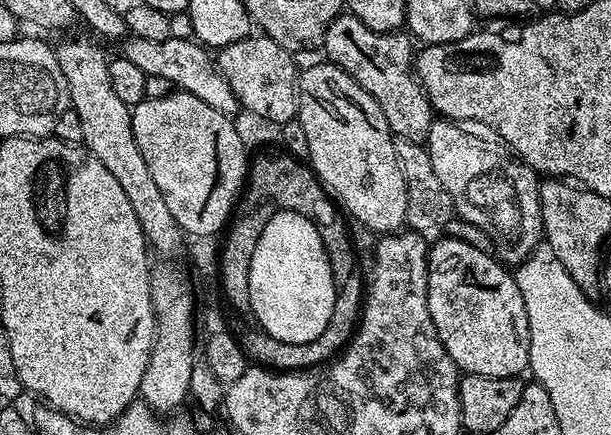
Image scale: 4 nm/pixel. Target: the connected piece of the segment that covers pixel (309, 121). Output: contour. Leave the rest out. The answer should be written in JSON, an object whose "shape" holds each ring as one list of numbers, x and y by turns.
{"shape":[[330,63,322,64,311,65,308,69,300,68,297,73,297,120,305,131,306,160,328,195,348,218,356,217,365,228,372,229,375,235,400,232,407,224,407,179,397,159,395,137,389,123,385,123,385,115,381,115,381,107,377,107,373,95,366,93,346,71]]}

